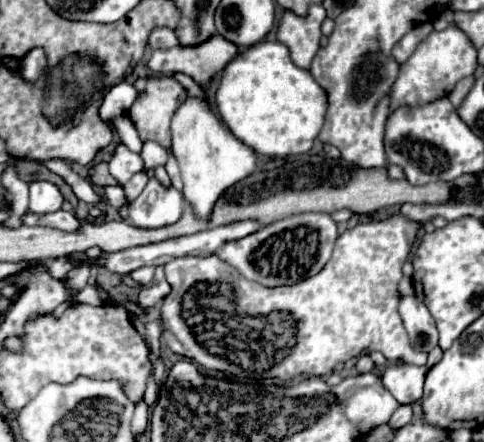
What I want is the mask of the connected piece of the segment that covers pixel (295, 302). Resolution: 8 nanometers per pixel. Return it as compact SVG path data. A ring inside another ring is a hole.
M391 215L383 221L361 221L339 235L333 257L317 275L289 287L273 289L245 279L215 253L207 257L177 257L165 265L171 293L163 299L161 307L163 339L173 353L193 359L203 369L229 371L239 379L279 377L289 381L301 373L323 377L333 373L337 363L359 357L365 349L381 351L389 361L425 365L427 355L413 351L397 311L401 301L401 267L421 227L423 223L403 215ZM233 275L237 281L235 295L231 295L231 291L225 293L225 289L233 289ZM193 287L193 299L185 301ZM271 311L289 311L293 315L299 329L299 347L293 347L297 335L287 343L279 335L277 343L273 343L273 337L253 333L253 329L263 327L249 327L249 321L253 321L249 315L267 315Z

